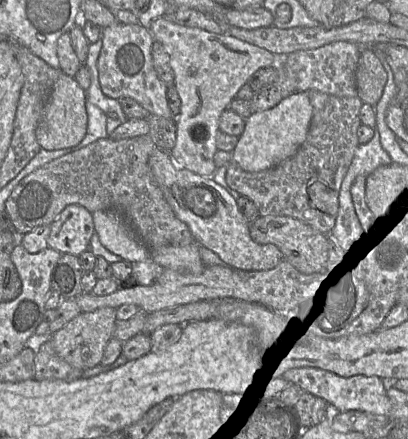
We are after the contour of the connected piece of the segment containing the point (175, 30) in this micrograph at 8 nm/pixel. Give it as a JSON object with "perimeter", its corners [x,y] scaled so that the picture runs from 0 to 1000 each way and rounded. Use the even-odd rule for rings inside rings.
{"perimeter":[[[402,39],[380,43],[365,71],[417,128],[426,198],[444,230],[441,257],[426,264],[431,326],[414,346],[419,362],[439,383],[520,405],[529,385],[525,351],[544,255],[561,246],[583,205],[630,159],[647,153],[674,157],[681,128],[559,77],[439,57]]]}

